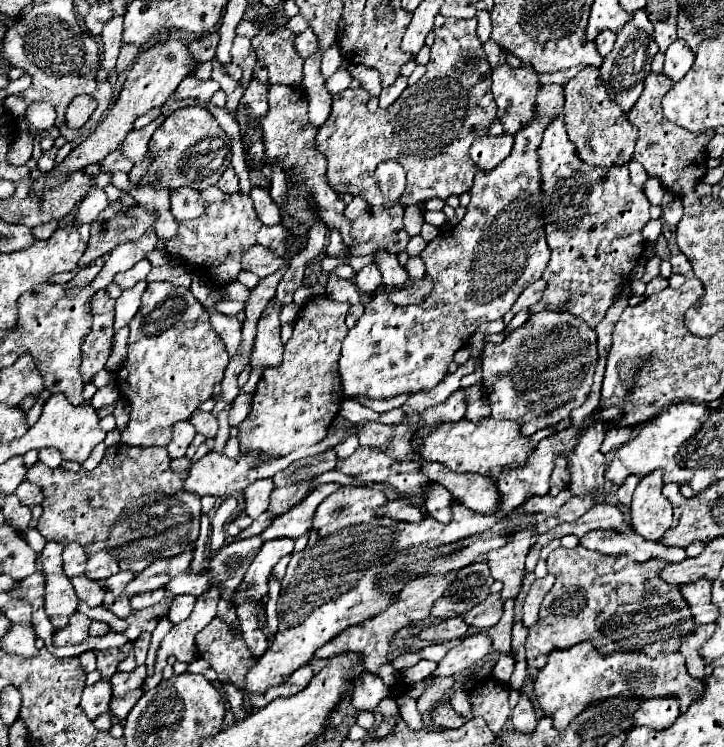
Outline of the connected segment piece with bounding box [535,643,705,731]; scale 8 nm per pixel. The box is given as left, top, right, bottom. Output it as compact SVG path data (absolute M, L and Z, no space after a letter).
M579 643L571 649L551 651L547 665L535 679L535 697L539 707L547 717L553 719L553 727L559 731L565 731L565 727L583 711L583 707L611 695L643 695L645 699L677 695L681 711L687 711L687 707L701 699L703 693L705 683L687 675L681 653L661 653L651 659L643 653L623 651L603 657L595 651L595 647L591 647L591 643Z

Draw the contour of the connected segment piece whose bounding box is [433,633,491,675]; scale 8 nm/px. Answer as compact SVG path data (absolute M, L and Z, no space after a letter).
M475 633L463 637L459 645L455 645L441 661L433 675L457 675L471 669L477 661L481 661L491 649L491 639L487 633Z

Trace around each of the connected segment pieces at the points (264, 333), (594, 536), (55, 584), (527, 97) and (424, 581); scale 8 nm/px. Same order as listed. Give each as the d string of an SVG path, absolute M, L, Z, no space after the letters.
M273 299L267 309L263 311L259 323L257 323L257 335L255 335L255 351L251 353L251 367L275 367L279 365L279 359L283 355L283 345L279 339L281 323L279 323L279 311L281 303Z
M587 531L579 539L579 545L603 555L625 555L631 561L647 561L651 557L659 557L667 563L679 563L687 557L683 547L663 547L655 541L643 539L637 533L627 535L619 531Z
M47 541L41 551L43 573L45 573L45 613L53 625L53 631L61 631L67 627L69 617L77 611L79 599L73 591L69 577L63 573L61 561L63 545L55 541Z
M505 63L493 69L493 97L499 121L509 135L515 135L531 119L531 103L539 85L539 77L531 67L511 69Z
M449 571L445 575L419 575L419 577L411 579L411 581L407 581L405 587L399 593L399 599L395 603L391 603L391 607L383 615L377 615L375 619L369 619L363 625L347 627L345 631L341 631L339 635L335 635L331 641L327 641L323 647L319 647L315 651L315 659L329 659L329 657L335 657L335 655L345 653L345 651L361 651L365 655L367 669L371 673L381 677L388 687L392 687L401 678L401 673L391 663L389 664L386 659L387 651L389 651L389 645L391 645L393 637L403 627L409 627L409 625L413 625L417 621L427 619L431 615L431 607L433 607L435 599L445 593L445 589L453 583L453 579L455 579L457 573L459 571Z

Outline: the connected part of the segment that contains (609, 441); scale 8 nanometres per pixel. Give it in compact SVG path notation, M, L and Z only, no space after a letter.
M613 427L605 434L604 441L601 445L600 451L606 454L614 448L620 447L630 440L632 436L632 429L628 427Z

